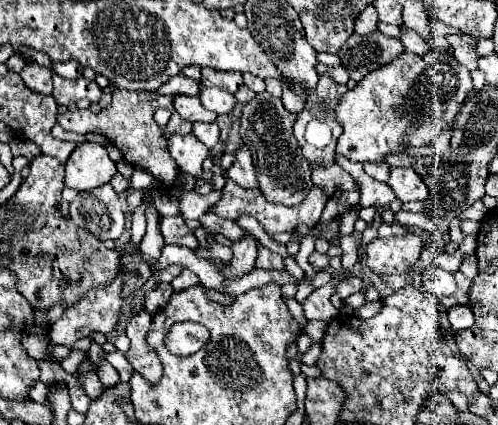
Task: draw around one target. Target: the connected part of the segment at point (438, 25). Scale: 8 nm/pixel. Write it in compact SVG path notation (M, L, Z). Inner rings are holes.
M437 19L430 21L430 30L433 36L442 36L446 37L449 34L456 33L457 30L447 26Z

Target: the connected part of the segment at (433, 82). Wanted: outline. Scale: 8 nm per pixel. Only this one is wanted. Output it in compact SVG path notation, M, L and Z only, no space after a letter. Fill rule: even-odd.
M430 49L426 55L404 53L396 61L370 71L354 89L348 89L336 117L344 127L336 153L350 161L384 161L388 153L402 153L406 145L426 145L454 121L458 107L472 91L472 73L444 49Z

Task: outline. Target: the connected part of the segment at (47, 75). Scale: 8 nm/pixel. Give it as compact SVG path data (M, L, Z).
M28 63L20 73L24 85L28 85L32 91L50 95L52 93L52 69L40 67L38 63Z

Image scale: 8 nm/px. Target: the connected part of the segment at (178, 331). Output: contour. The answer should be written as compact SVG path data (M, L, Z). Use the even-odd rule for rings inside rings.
M174 323L168 329L164 345L174 355L190 355L200 351L208 341L208 329L198 323Z

